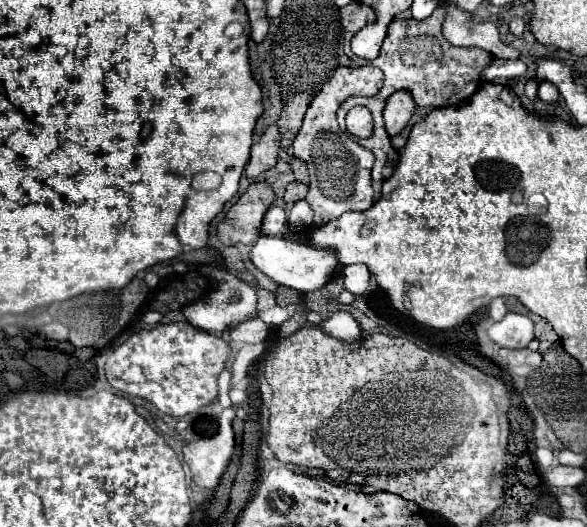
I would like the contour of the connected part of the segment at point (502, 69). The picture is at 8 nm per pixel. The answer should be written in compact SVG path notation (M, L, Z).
M496 60L482 72L482 81L493 81L495 78L517 78L527 76L527 65L521 61Z

